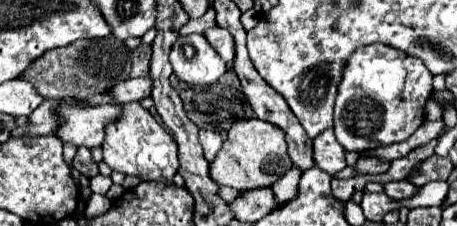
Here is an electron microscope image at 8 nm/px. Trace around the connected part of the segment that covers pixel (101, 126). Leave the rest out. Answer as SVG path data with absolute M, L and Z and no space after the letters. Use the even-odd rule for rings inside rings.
M81 101L75 103L61 103L55 109L55 115L63 119L63 125L53 131L61 139L61 143L73 143L75 147L93 149L103 145L105 127L109 121L117 121L123 113L123 107L117 103L107 105L83 105Z

